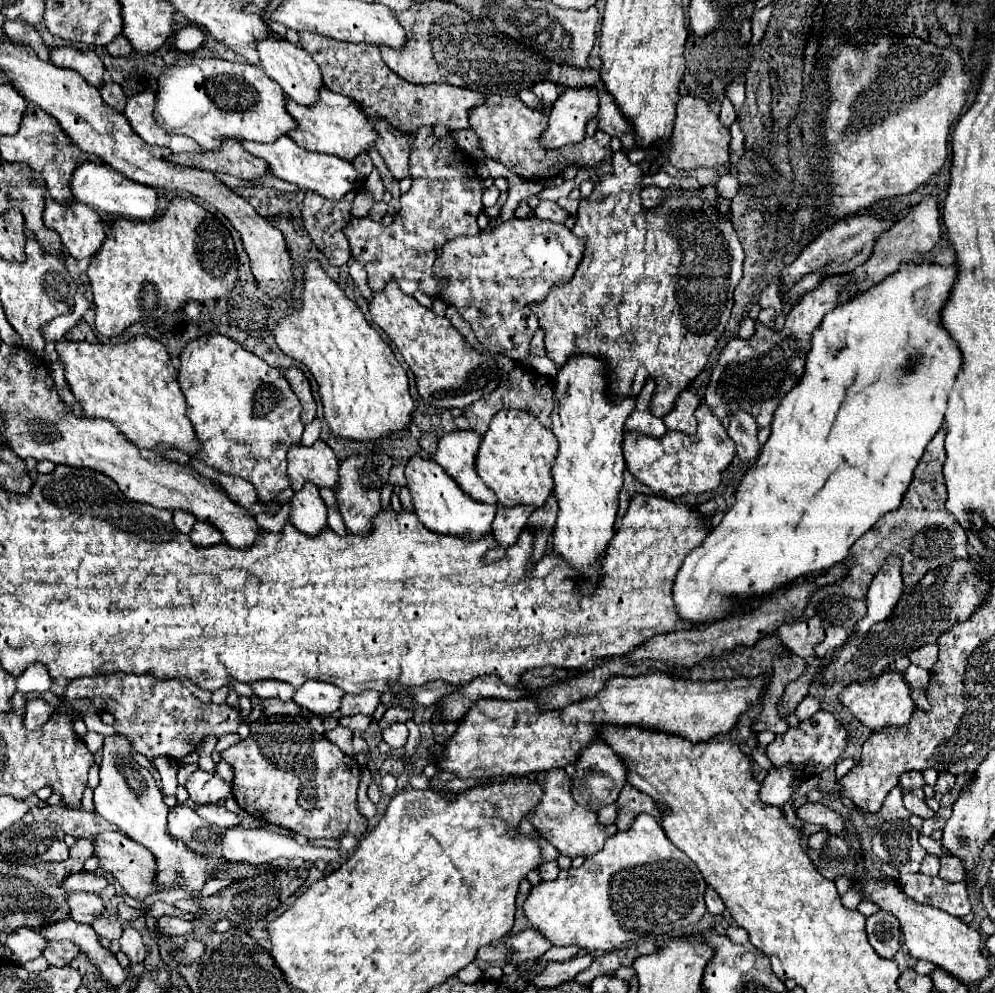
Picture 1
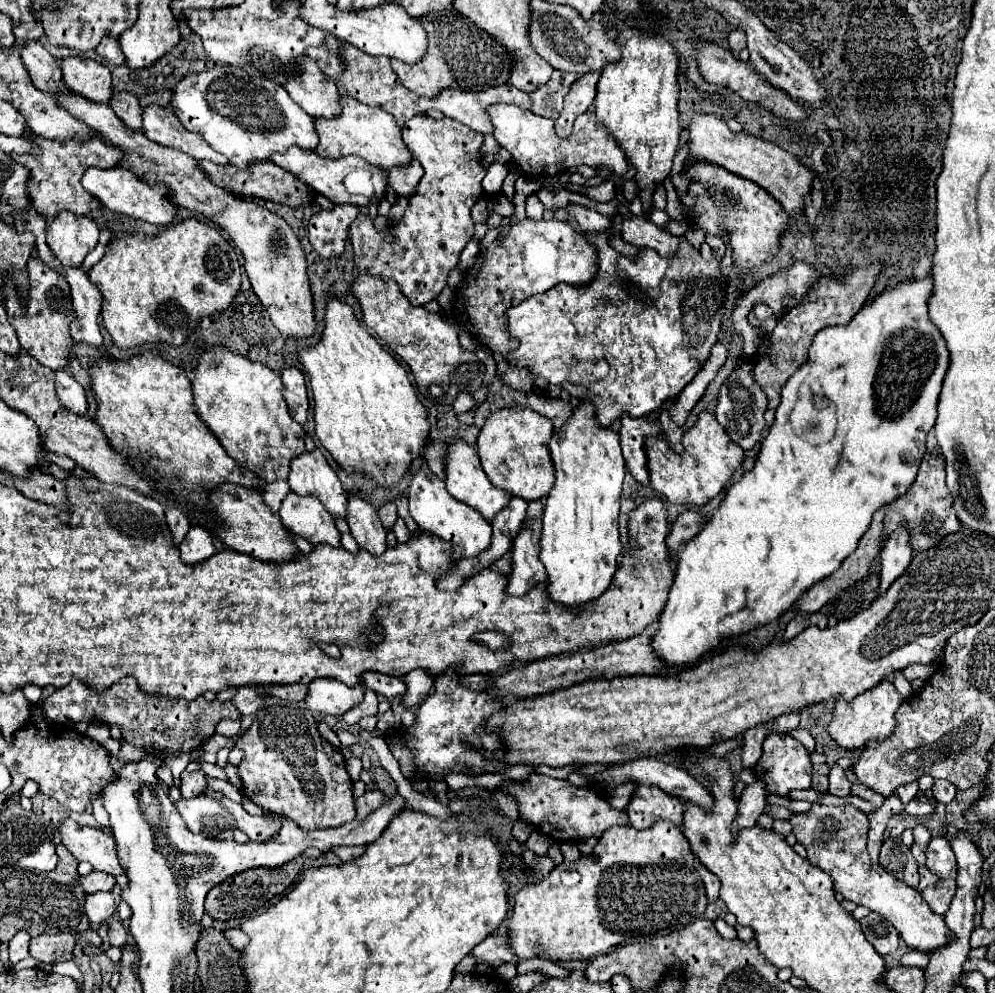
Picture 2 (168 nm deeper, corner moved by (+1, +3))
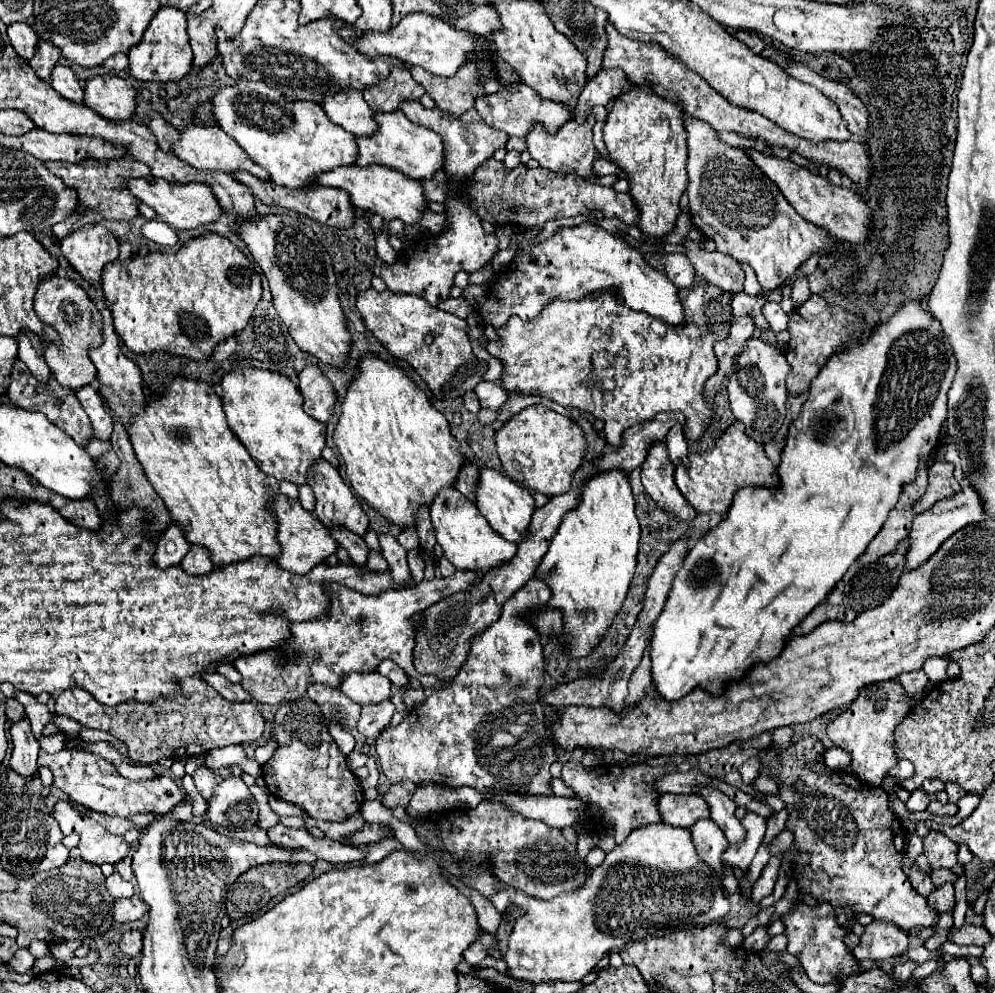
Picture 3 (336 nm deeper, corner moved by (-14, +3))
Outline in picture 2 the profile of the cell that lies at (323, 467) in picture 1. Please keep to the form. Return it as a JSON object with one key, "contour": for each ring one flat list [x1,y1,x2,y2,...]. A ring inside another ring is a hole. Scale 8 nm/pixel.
{"contour":[[314,449,312,453,302,453,292,461,288,483,292,491,302,497,318,497,332,517,346,519,346,493,342,491,338,475,332,471,320,449]]}

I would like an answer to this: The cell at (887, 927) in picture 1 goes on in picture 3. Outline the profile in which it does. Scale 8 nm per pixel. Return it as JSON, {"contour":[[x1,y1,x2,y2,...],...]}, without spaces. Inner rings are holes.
{"contour":[[873,921,865,927,860,943,853,949,859,961,883,961,889,957,899,957,909,949,909,935,897,925]]}

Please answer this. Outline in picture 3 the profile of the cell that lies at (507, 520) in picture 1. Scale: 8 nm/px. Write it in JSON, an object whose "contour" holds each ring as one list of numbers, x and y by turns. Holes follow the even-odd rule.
{"contour":[[457,571,451,577,441,577,433,581,423,579,421,583,407,589,391,589,387,593,381,593,379,597,363,595,339,583,331,583,331,613,327,615,327,619,293,623,293,639,291,643,287,643,287,649,261,651,255,655,239,657,235,661,235,669,243,675,241,685,259,703,283,705,305,697,305,687,309,683,319,681,337,687,343,675,353,671,375,671,383,659,391,659,401,669,405,669,409,677,418,679,424,688,434,687,437,677,419,674,413,667,411,651,415,645,415,629,409,617,425,611,443,597,467,591,471,583,479,581,479,577,479,571]]}

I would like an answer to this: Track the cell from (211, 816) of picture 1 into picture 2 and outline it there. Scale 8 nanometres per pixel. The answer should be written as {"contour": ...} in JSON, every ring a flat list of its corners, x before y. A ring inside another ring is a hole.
{"contour":[[222,797,222,801,224,801,224,805,228,805,228,811,234,815,234,819,238,823,238,829,244,831,252,841,268,841,282,827,280,821,274,821,274,819,268,819,268,817,252,817,252,815,248,815,242,809,242,805,236,803,236,801,224,799,224,797]]}

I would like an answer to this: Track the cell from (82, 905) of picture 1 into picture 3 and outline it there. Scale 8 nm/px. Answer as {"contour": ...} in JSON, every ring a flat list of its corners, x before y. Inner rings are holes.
{"contour":[[133,895,129,899,115,899,113,903,113,917,119,923,141,919,147,913,147,905,141,901,139,895]]}

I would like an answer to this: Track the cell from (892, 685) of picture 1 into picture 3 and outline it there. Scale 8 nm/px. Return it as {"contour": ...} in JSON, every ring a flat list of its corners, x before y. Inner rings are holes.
{"contour":[[895,679,863,687,859,697,827,727,829,739,851,755,851,769,869,785,881,785,883,777,891,767,897,765,893,729,909,713,911,703,903,685]]}

